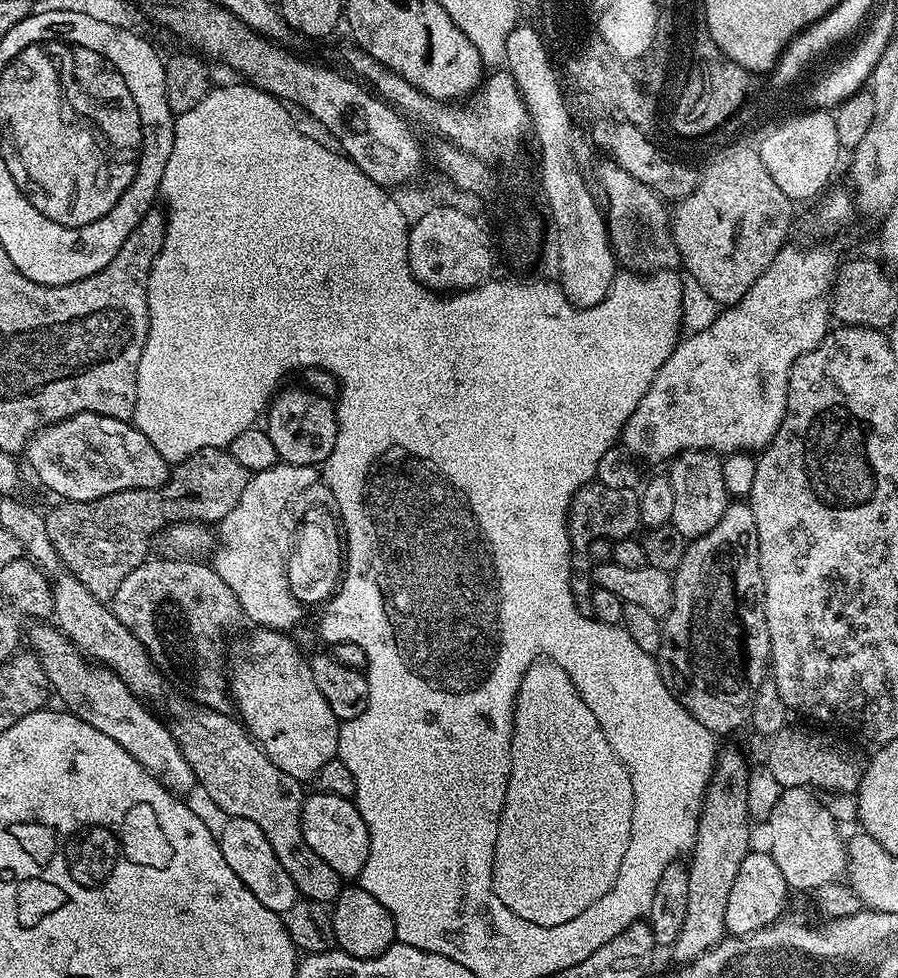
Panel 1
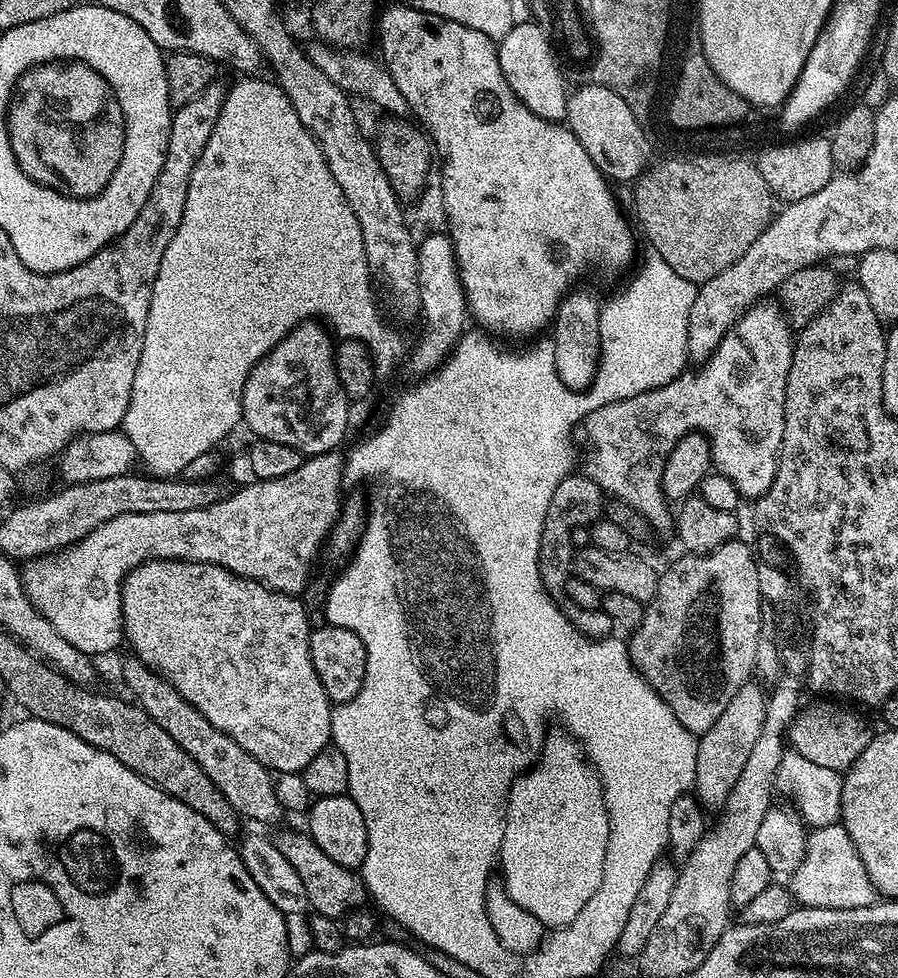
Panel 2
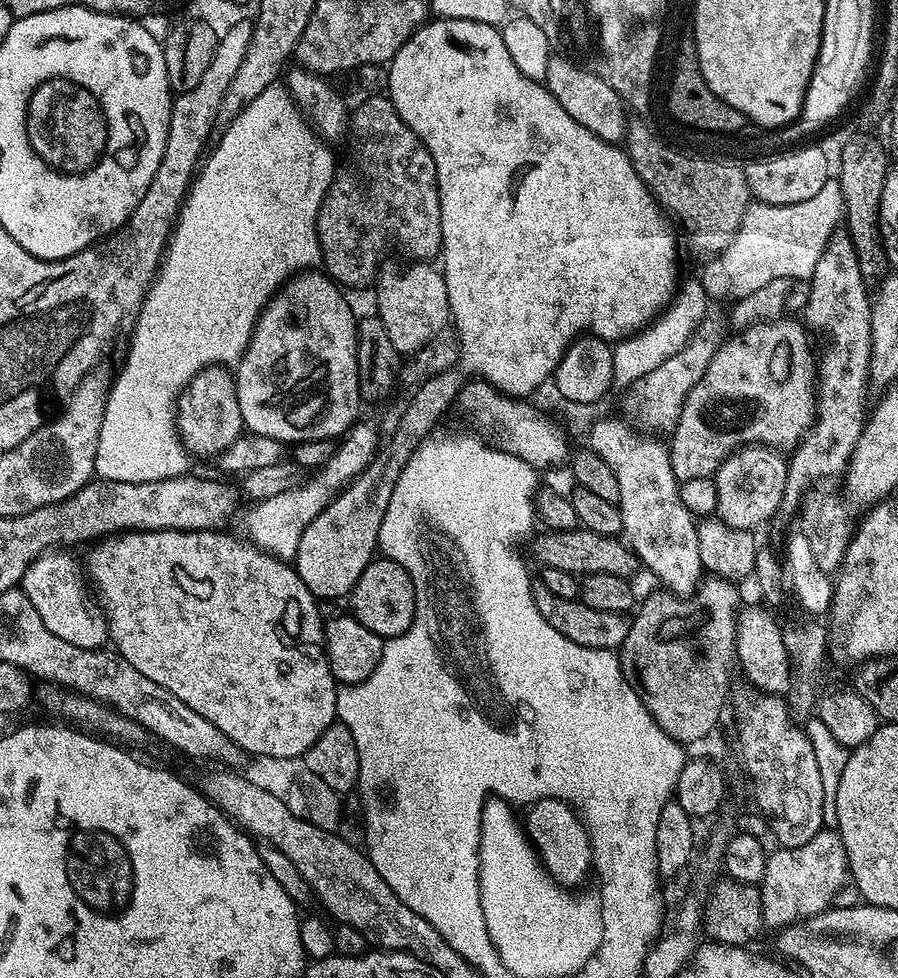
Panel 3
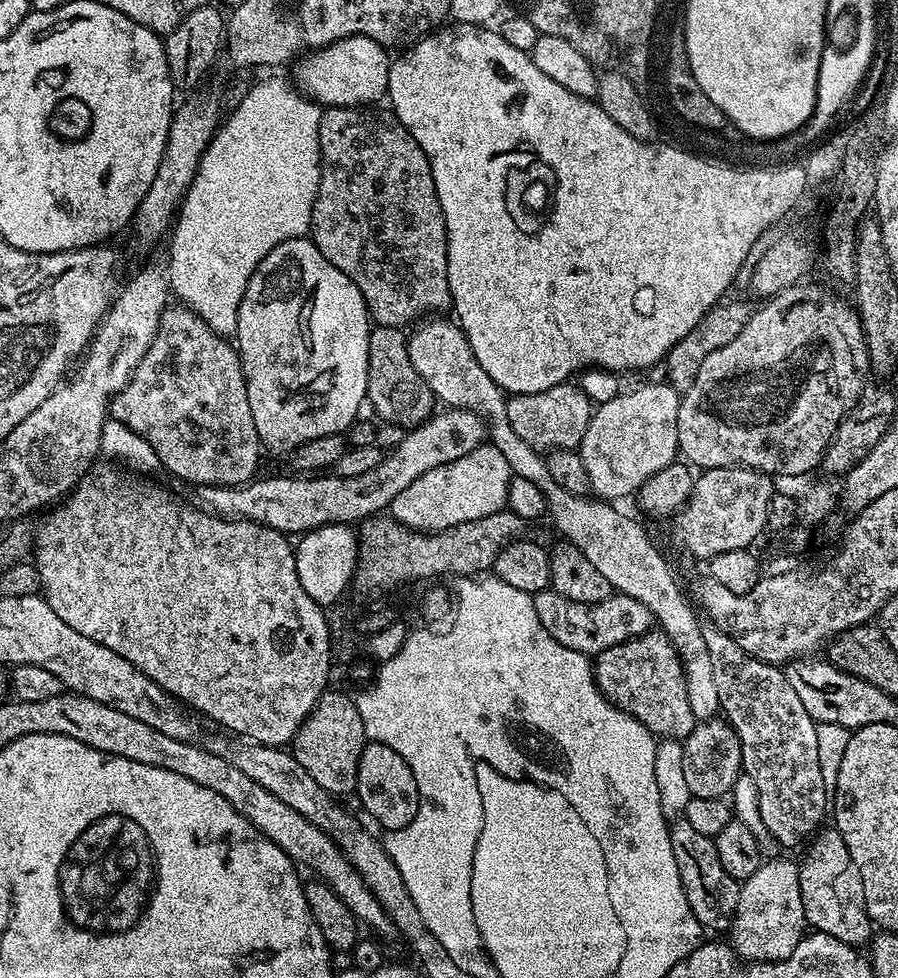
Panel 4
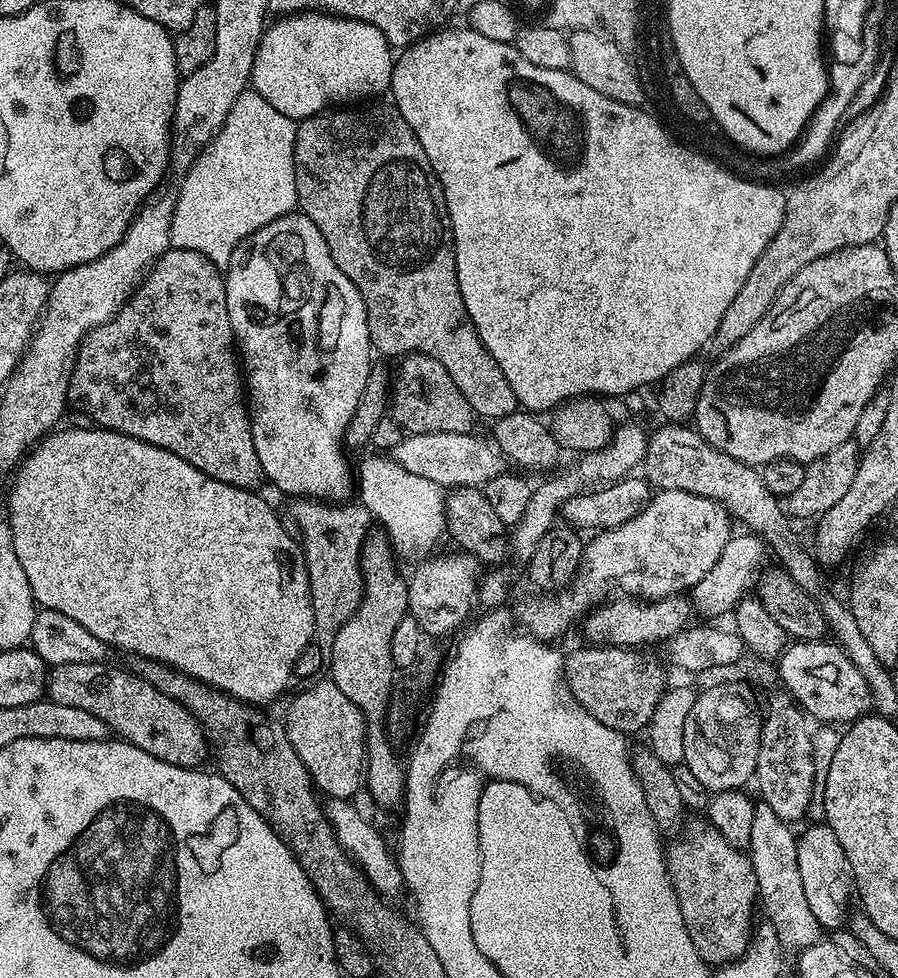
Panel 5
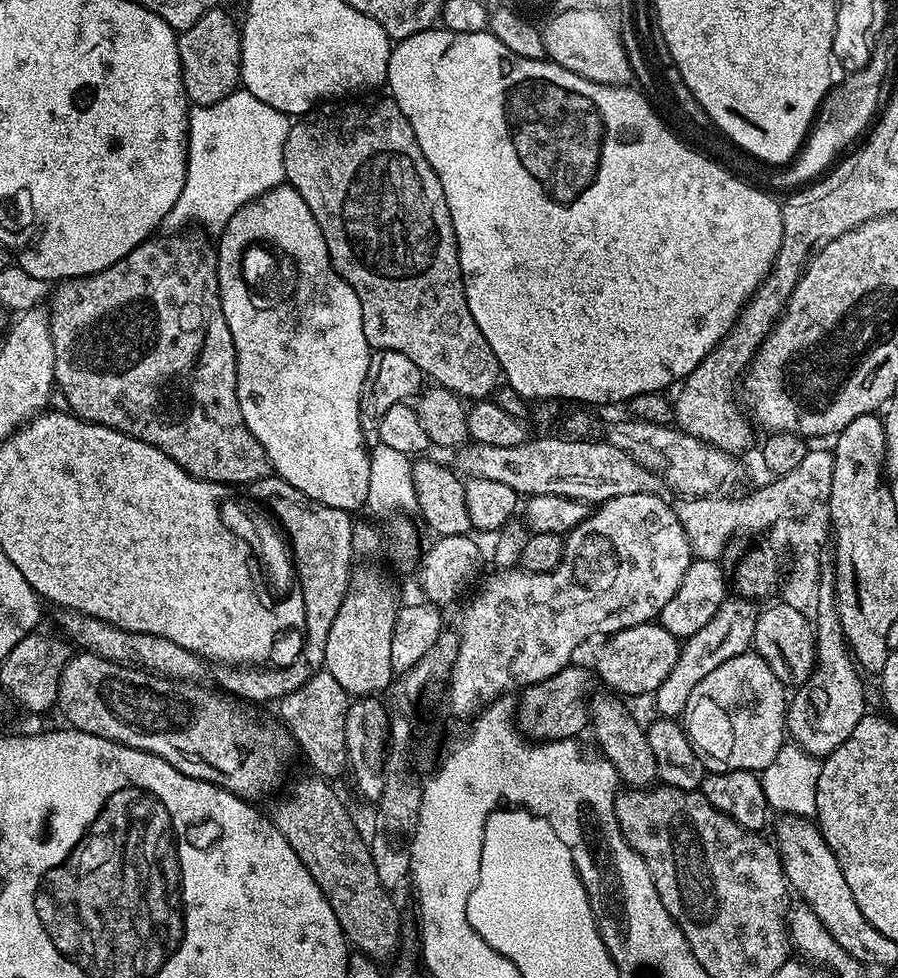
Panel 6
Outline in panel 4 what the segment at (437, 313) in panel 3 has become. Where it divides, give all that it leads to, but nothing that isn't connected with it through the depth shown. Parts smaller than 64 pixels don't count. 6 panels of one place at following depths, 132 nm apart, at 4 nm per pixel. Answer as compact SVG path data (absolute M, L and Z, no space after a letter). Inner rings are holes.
M432 316L421 321L409 335L408 353L414 368L431 390L433 397L447 407L472 411L481 419L488 433L491 445L498 449L513 475L534 482L547 500L548 516L567 543L581 550L591 563L610 582L613 591L619 595L636 598L651 610L653 619L661 631L670 638L671 645L683 664L684 677L690 708L698 720L713 719L720 709L718 690L715 689L714 672L711 669L710 654L702 636L702 622L698 620L695 607L687 598L667 562L654 544L647 530L634 518L616 510L615 505L587 495L576 495L562 489L550 475L547 459L528 442L519 438L507 417L507 397L486 370L478 363L470 349L469 340L451 319Z

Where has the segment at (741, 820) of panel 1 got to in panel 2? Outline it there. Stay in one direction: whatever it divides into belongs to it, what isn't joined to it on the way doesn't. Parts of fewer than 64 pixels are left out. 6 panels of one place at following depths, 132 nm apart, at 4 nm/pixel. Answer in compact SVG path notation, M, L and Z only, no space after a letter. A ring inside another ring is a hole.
M749 682L734 694L730 706L722 710L722 718L710 726L699 737L696 749L696 783L694 794L705 809L723 809L724 803L730 798L730 792L734 790L734 784L738 778L742 778L742 770L746 770L746 762L750 759L750 750L754 750L754 742L764 729L766 722L766 692L763 692L761 685L756 682Z

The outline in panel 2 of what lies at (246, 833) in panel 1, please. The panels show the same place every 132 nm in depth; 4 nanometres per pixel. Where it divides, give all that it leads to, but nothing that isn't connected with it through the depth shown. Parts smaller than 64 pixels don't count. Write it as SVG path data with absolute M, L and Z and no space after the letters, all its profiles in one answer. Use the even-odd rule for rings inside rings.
M248 834L242 842L239 841L238 851L243 864L250 871L258 888L270 899L274 906L278 906L284 913L287 922L288 953L291 957L299 958L313 951L313 936L311 921L308 917L308 895L302 878L294 866L290 865L289 859L278 850L275 841L269 840L260 834Z

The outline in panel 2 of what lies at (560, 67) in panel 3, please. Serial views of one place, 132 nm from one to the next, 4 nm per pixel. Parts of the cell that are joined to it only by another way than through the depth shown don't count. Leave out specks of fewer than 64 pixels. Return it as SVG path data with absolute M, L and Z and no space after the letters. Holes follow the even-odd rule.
M581 84L575 90L577 92L573 91L568 97L567 127L571 128L572 133L582 142L582 146L590 154L591 160L609 181L629 180L629 182L635 182L639 180L640 175L650 164L649 136L645 132L644 125L634 118L630 107L618 94L614 94L614 90L598 84Z

